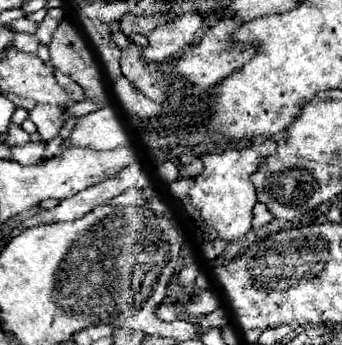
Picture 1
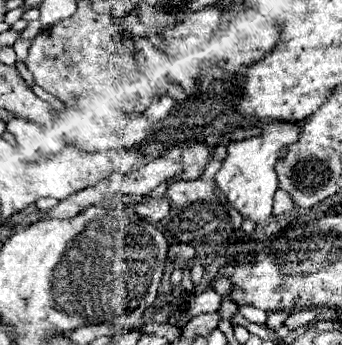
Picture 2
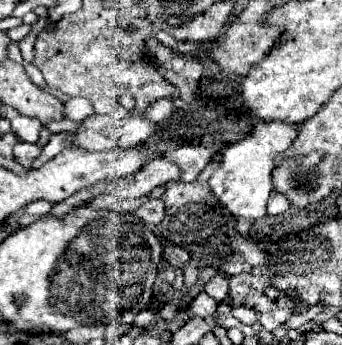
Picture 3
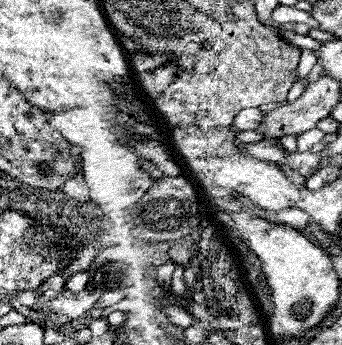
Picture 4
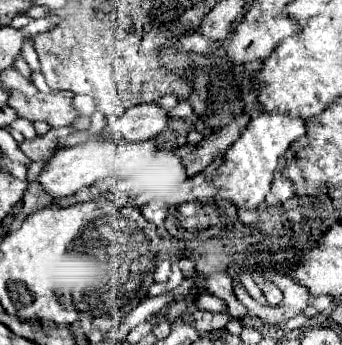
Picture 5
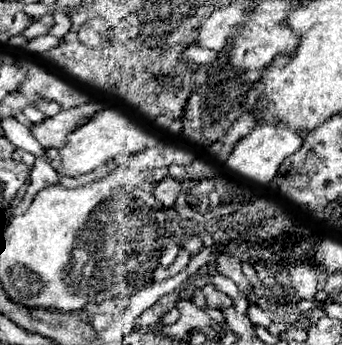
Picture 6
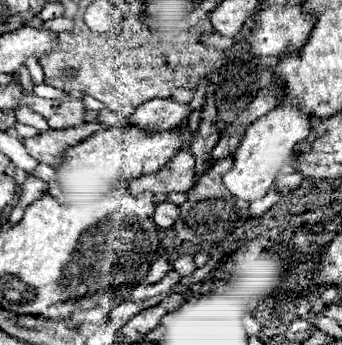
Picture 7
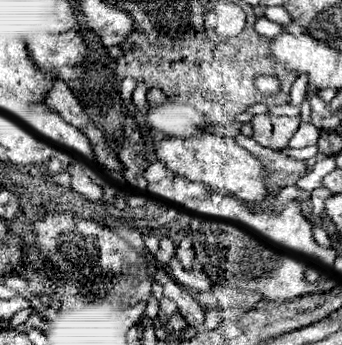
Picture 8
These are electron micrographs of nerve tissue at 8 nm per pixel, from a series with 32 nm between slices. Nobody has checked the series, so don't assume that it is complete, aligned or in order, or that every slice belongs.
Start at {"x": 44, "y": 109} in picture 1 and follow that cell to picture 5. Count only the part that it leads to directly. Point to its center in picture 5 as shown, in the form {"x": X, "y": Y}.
{"x": 23, "y": 126}

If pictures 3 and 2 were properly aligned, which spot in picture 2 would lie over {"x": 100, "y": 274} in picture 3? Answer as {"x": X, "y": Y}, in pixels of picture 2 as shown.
{"x": 106, "y": 270}

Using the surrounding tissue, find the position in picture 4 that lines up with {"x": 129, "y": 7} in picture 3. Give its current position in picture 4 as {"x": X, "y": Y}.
{"x": 208, "y": 21}

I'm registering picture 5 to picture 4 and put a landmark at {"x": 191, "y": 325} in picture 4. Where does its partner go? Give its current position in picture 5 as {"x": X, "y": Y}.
{"x": 163, "y": 316}

